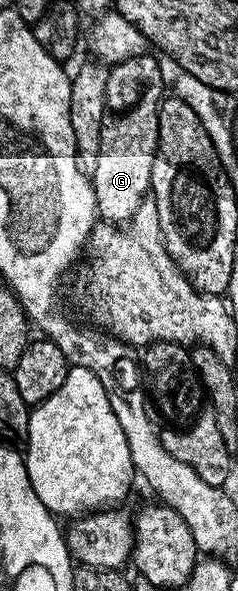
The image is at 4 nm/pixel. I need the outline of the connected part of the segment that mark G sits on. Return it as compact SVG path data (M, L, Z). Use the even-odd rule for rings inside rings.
M151 55L124 59L109 70L99 156L91 176L98 216L104 222L124 225L151 189L151 169L158 147L158 109L165 95L161 67Z

